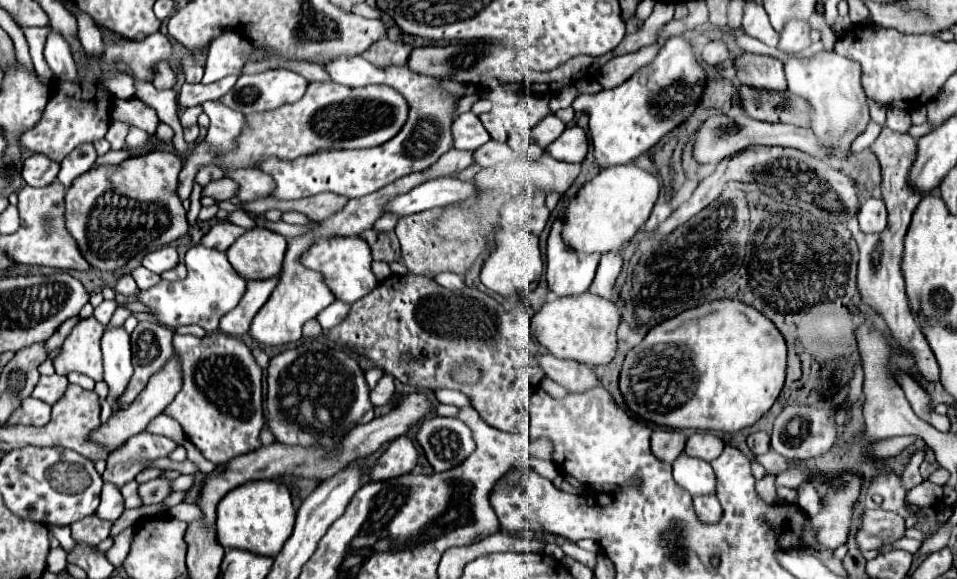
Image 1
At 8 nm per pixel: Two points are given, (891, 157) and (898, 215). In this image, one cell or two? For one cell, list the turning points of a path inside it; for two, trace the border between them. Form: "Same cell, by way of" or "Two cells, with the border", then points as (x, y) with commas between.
Same cell, by way of (887, 186)

